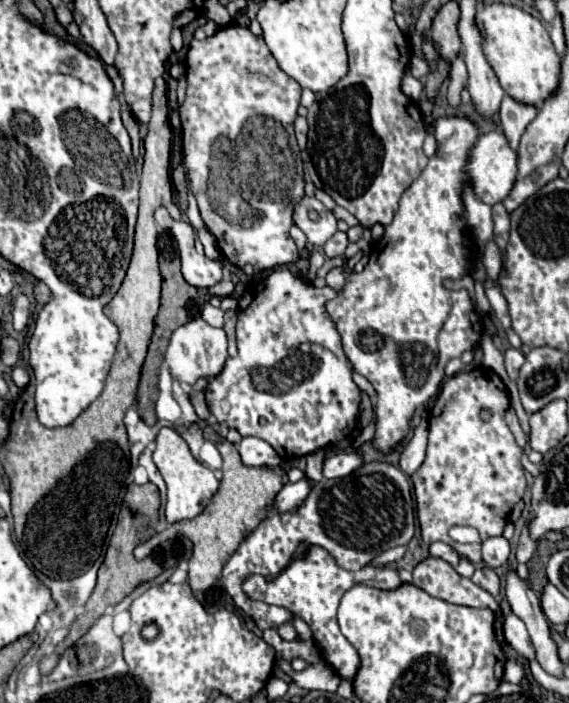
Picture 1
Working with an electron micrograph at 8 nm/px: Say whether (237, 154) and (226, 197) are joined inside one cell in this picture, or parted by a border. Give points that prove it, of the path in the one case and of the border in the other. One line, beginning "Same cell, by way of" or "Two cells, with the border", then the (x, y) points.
Same cell, by way of (224, 174)

